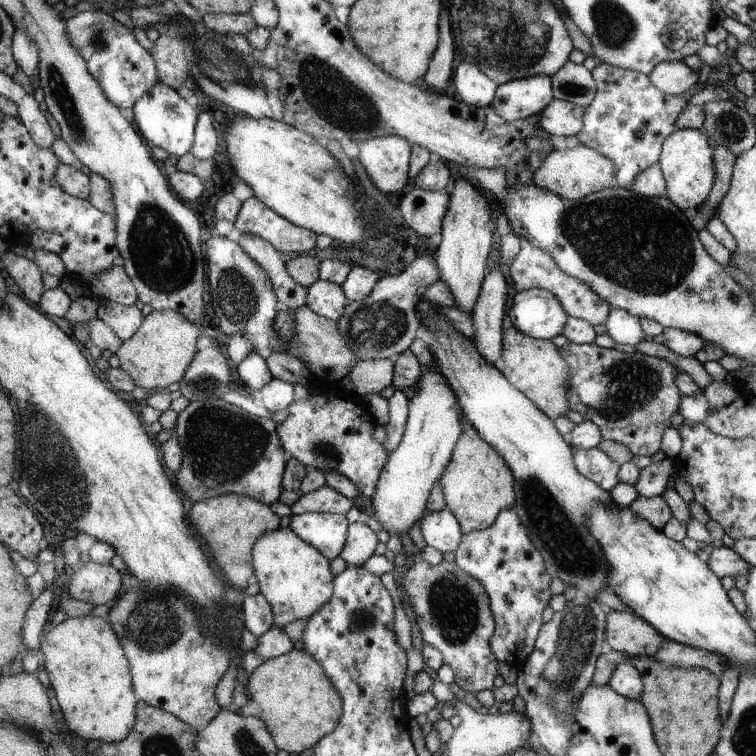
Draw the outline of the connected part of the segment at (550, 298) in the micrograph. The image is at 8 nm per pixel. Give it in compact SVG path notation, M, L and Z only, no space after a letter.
M538 288L512 291L506 315L519 332L547 340L562 335L569 318L554 294Z

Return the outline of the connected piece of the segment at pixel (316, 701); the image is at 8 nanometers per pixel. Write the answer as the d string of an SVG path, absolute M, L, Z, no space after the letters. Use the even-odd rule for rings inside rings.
M295 650L287 654L269 659L260 664L248 678L248 693L252 701L258 705L259 720L264 720L268 733L274 738L280 750L289 755L310 750L329 733L339 727L339 717L343 713L343 700L335 690L334 684L323 672L322 666L304 650Z

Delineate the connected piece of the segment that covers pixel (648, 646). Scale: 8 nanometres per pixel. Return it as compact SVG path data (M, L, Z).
M614 610L606 612L606 649L619 651L634 658L652 657L665 640L658 630L636 614Z

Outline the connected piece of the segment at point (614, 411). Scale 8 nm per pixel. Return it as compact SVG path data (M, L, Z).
M575 343L566 344L562 347L562 356L566 358L567 366L570 371L568 372L568 377L566 381L567 388L567 398L570 401L571 408L580 413L580 416L584 421L591 421L593 424L599 426L602 430L602 438L608 441L613 441L619 444L624 444L627 447L627 450L632 455L638 456L650 456L652 457L658 450L660 450L660 440L662 440L662 434L664 430L671 426L670 419L676 412L679 412L681 406L681 400L684 398L682 392L675 384L677 378L677 369L670 362L665 359L658 359L657 357L650 357L649 355L644 355L643 353L635 351L634 353L629 354L628 352L617 352L614 349L603 349L598 347L596 344L582 344L576 345Z

